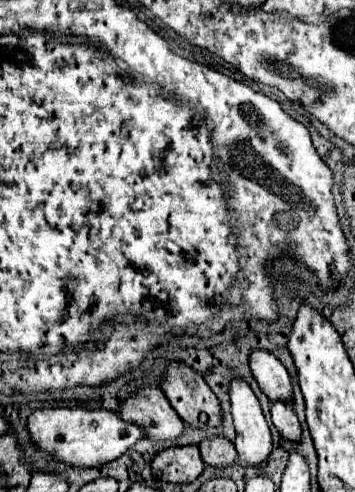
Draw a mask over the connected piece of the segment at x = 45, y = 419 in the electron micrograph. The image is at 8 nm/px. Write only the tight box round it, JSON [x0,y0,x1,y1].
[28,406,146,468]

